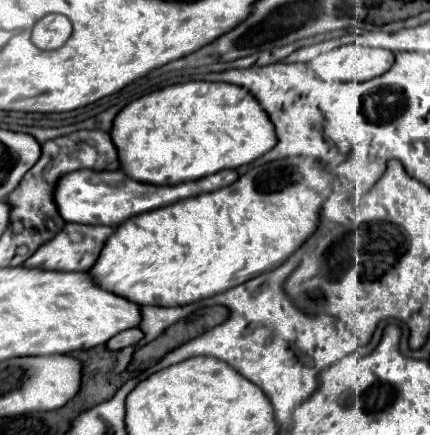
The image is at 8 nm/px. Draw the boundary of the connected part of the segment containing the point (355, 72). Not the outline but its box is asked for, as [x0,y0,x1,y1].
[310,44,394,80]

